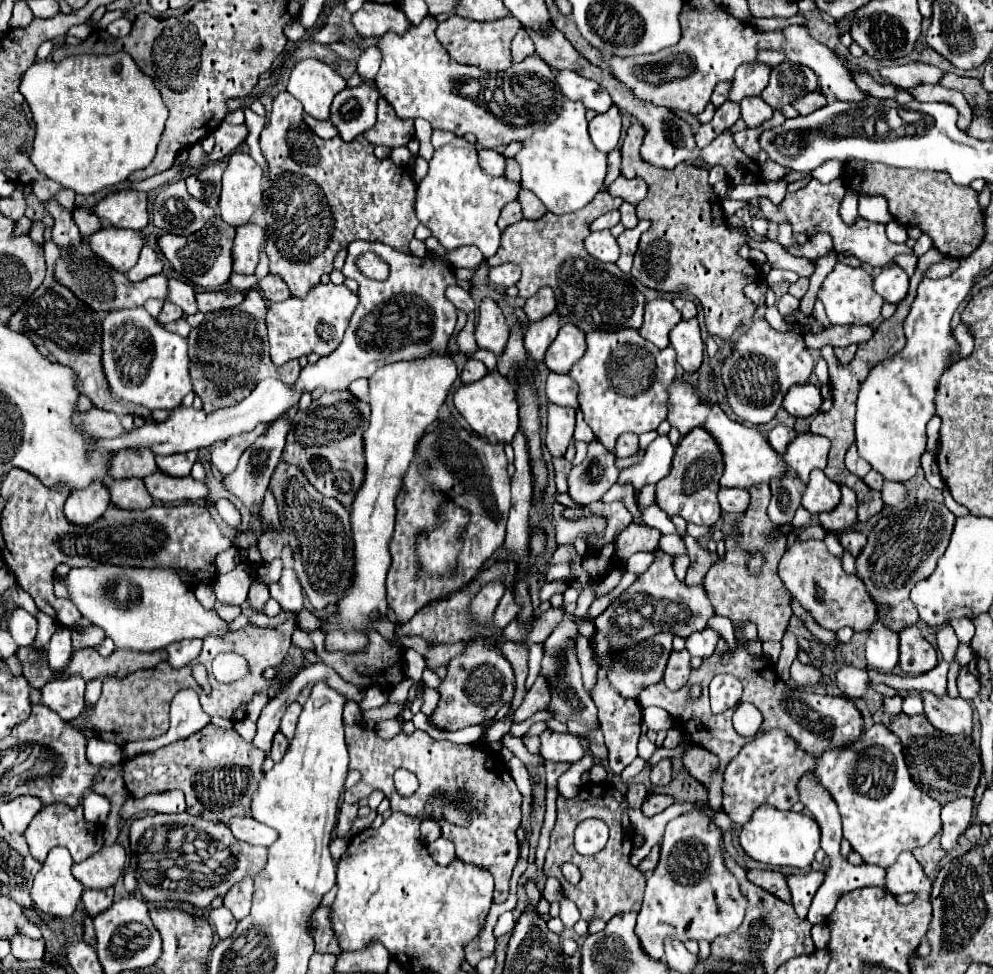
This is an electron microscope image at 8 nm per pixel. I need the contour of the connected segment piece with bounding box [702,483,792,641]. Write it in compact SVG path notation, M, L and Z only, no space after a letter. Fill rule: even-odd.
M760 483L760 485L750 487L748 493L750 493L750 505L748 505L746 513L740 519L730 521L730 525L736 527L736 533L724 537L726 559L716 561L712 565L702 587L710 599L716 615L728 617L732 621L752 621L758 627L760 641L780 641L788 627L788 621L792 617L792 611L790 611L792 597L790 597L790 593L786 593L784 583L776 575L778 573L776 567L778 567L780 557L786 551L788 537L784 533L780 533L778 527L766 515L766 507L770 503L770 487L766 483ZM756 553L764 555L764 567L760 571L760 575L752 575L748 569L748 561Z

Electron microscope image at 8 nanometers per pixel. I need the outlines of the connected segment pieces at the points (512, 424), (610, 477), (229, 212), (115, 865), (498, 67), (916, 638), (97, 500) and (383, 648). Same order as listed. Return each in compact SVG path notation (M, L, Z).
M468 357L464 371L460 375L464 385L460 385L454 391L454 407L468 421L470 429L476 435L486 437L490 443L510 443L510 439L514 437L514 431L518 431L518 423L520 423L516 387L510 379L498 375L496 371L488 373L488 375L486 373L488 371L486 371L482 361Z
M596 439L588 445L588 455L586 455L586 459L578 465L578 467L572 467L570 469L570 473L568 473L568 497L574 501L574 503L578 503L578 505L590 505L590 503L594 503L594 501L600 501L602 499L602 495L616 483L616 479L618 479L618 469L616 469L616 465L614 465L614 459L616 459L616 455L610 455L608 451L606 451L606 447L602 447Z
M244 151L232 153L222 177L220 217L232 227L248 223L262 201L260 183L262 169L258 163Z
M104 845L100 851L96 851L86 861L72 865L72 875L86 887L86 889L106 889L116 883L116 879L124 871L126 853L124 847Z
M452 17L452 19L438 23L436 37L456 63L474 65L474 67L480 67L482 71L504 71L512 65L510 63L510 41L518 29L520 29L520 23L514 17L486 21L486 23Z
M916 625L904 627L900 633L898 667L908 675L922 675L936 665L936 649L920 635Z
M94 479L86 489L72 489L64 503L64 515L78 525L94 523L110 505L108 489L100 479Z
M316 630L308 633L313 644L314 653L318 655L324 664L330 665L344 681L360 687L360 689L368 689L370 685L380 685L384 689L390 689L394 685L398 685L404 679L402 673L402 647L398 643L398 647L390 645L388 641L382 639L382 635L378 631L370 631L368 633L368 647L356 653L342 653L342 651L326 651L324 648L325 636L322 631Z

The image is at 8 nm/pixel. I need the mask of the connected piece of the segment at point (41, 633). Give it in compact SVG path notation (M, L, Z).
M38 613L36 615L36 619L38 619L38 637L36 637L36 645L46 645L49 643L54 631L59 627L56 620L51 618L46 613Z

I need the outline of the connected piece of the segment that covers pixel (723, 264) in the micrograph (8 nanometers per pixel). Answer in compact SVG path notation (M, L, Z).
M640 123L630 125L626 139L622 143L622 177L632 179L639 177L648 183L648 195L636 205L636 217L648 219L652 225L646 233L642 233L638 251L634 255L632 265L632 277L654 291L680 291L680 293L692 293L698 297L702 309L704 309L704 323L710 335L718 335L722 339L730 339L734 331L738 329L742 319L752 319L754 315L754 303L742 293L742 287L748 283L748 275L742 271L748 263L738 255L738 249L746 245L746 237L740 231L732 231L726 225L726 215L722 211L720 199L714 195L710 183L708 183L708 169L682 163L676 169L656 169L650 167L640 157Z

